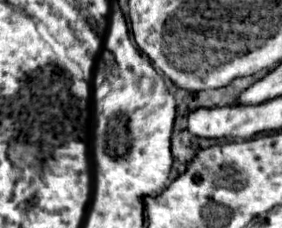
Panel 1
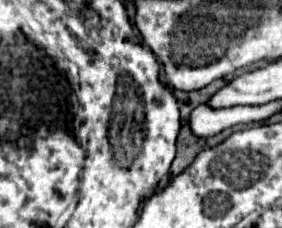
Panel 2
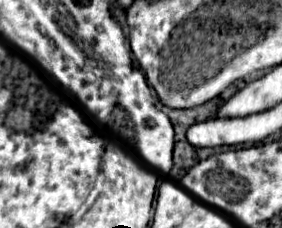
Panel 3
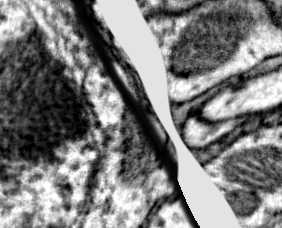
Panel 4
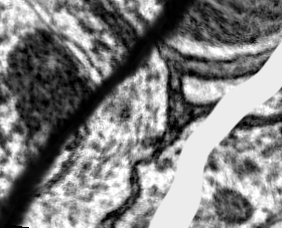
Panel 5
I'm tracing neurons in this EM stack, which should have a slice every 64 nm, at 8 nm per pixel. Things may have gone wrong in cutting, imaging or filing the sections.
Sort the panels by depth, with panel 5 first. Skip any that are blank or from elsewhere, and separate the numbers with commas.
5, 1, 3, 2, 4

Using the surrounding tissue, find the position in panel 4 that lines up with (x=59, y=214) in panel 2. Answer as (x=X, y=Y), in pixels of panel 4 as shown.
(x=66, y=220)

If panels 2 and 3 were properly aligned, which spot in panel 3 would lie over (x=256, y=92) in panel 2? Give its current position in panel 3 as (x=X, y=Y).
(x=255, y=104)

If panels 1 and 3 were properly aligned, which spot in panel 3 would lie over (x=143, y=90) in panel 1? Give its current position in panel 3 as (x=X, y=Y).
(x=135, y=101)

